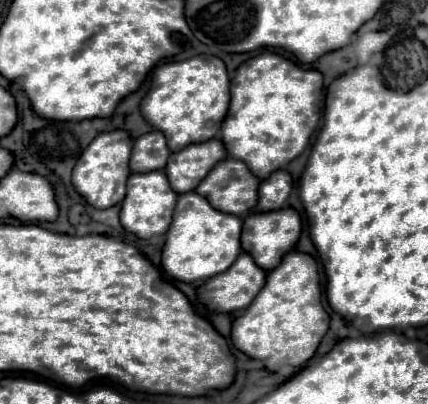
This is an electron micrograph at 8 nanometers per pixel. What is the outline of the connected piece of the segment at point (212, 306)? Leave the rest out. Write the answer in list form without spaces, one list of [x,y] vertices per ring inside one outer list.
[[[241,252],[241,256],[237,256],[237,260],[229,266],[229,270],[205,280],[197,288],[197,298],[209,312],[235,314],[249,306],[249,300],[257,296],[257,292],[261,290],[261,284],[265,284],[265,272],[253,262],[253,258],[247,252]]]

